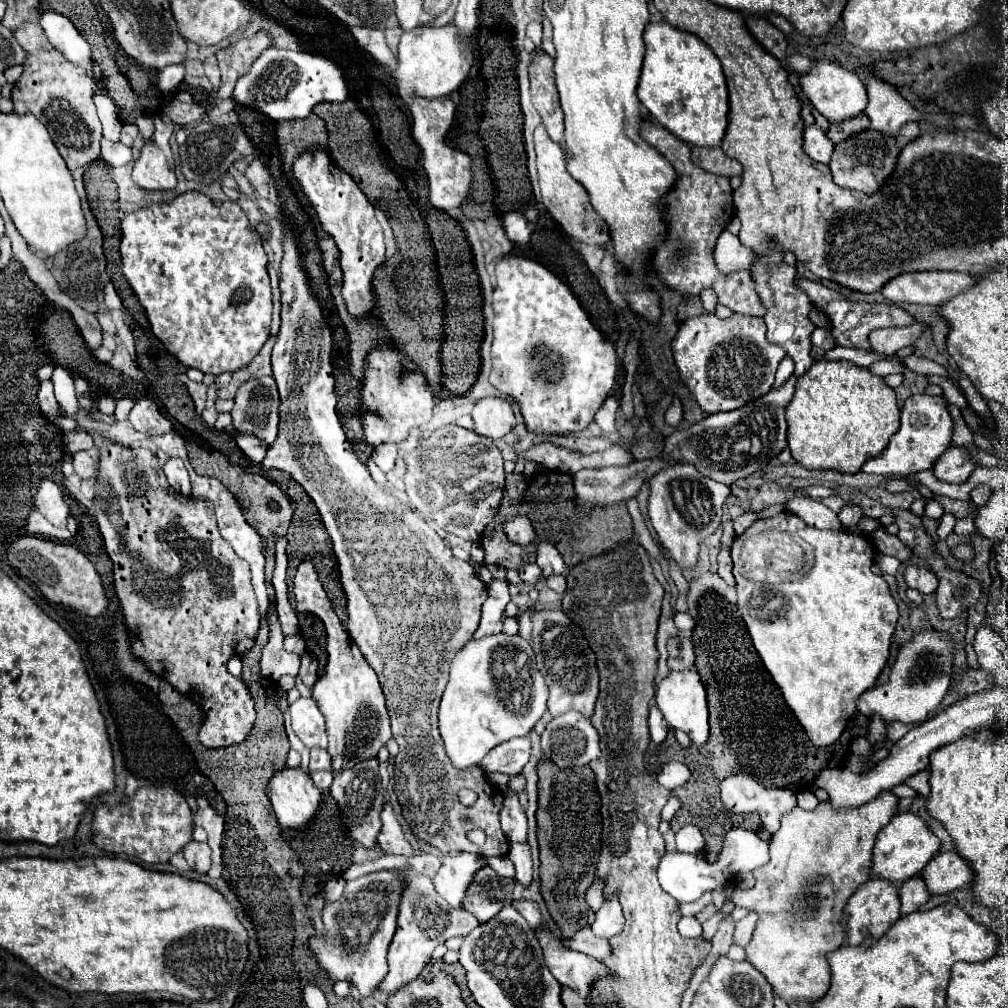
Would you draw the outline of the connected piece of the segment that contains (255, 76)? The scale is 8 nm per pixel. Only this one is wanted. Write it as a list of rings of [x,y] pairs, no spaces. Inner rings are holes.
[[[266,48],[256,58],[250,72],[236,82],[232,100],[236,104],[248,104],[250,108],[256,108],[270,120],[278,122],[278,120],[306,118],[312,114],[316,104],[342,102],[346,96],[348,96],[348,88],[344,76],[332,60],[308,52]]]

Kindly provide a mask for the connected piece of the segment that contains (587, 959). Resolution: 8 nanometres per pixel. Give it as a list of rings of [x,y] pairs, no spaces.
[[[542,926],[542,930],[536,930],[536,938],[544,950],[544,960],[552,976],[562,986],[572,988],[584,998],[590,996],[594,982],[598,982],[600,978],[612,978],[610,970],[606,970],[606,966],[602,966],[600,960],[582,952],[574,952],[570,948],[564,948],[562,940],[554,936],[554,932],[548,926]]]

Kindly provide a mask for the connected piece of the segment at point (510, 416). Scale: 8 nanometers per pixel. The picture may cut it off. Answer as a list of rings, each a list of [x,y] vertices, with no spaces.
[[[494,396],[482,398],[474,406],[472,418],[474,418],[474,432],[494,440],[504,438],[516,426],[512,404],[504,398],[494,398]]]

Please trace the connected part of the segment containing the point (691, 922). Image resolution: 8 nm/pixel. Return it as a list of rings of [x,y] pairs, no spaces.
[[[690,916],[690,918],[680,918],[680,922],[678,922],[678,932],[680,932],[680,934],[702,934],[702,926],[700,926],[700,922],[698,922],[694,916]]]

